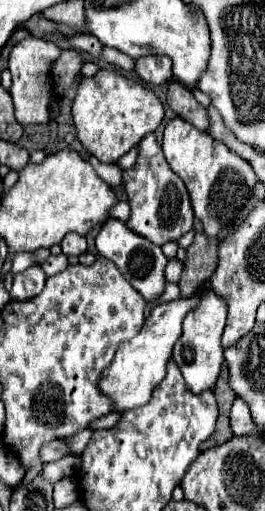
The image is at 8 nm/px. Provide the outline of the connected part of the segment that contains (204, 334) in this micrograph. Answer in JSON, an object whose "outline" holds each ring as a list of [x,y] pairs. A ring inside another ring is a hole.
{"outline":[[[207,285],[201,287],[199,295],[201,303],[197,303],[195,311],[189,311],[189,315],[185,315],[183,333],[173,347],[173,359],[177,361],[185,383],[193,393],[213,389],[223,365],[223,347],[219,347],[219,343],[221,331],[225,329],[225,301],[217,299],[217,295],[213,295],[213,289]]]}

